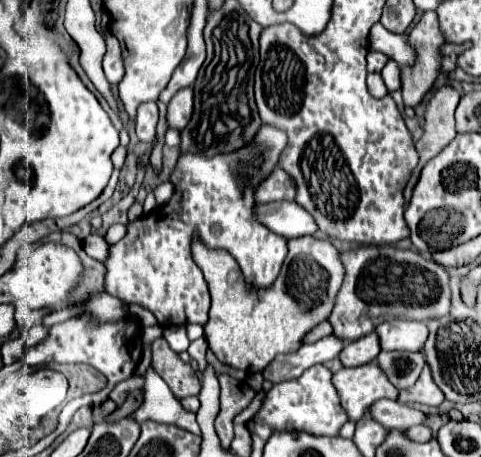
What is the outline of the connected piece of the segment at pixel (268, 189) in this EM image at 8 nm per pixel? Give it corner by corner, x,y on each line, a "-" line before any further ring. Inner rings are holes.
277,167
267,179
263,179
263,183
259,183
259,187
255,189
255,199
261,203
293,201
295,193
297,193
297,187
293,179
283,169

